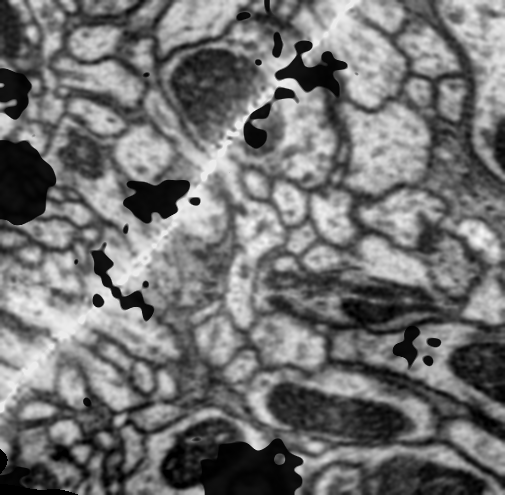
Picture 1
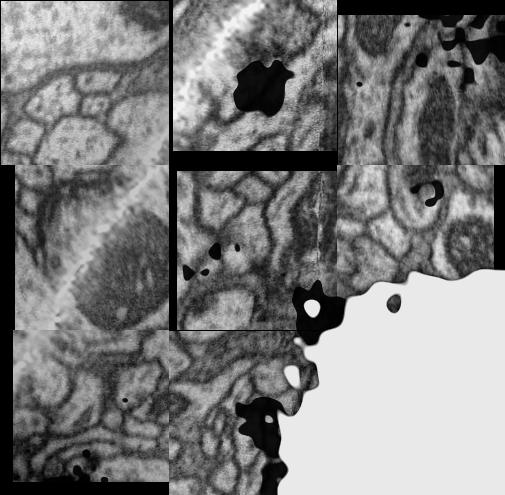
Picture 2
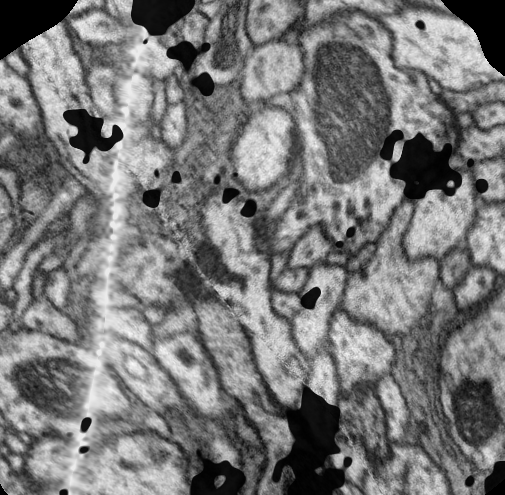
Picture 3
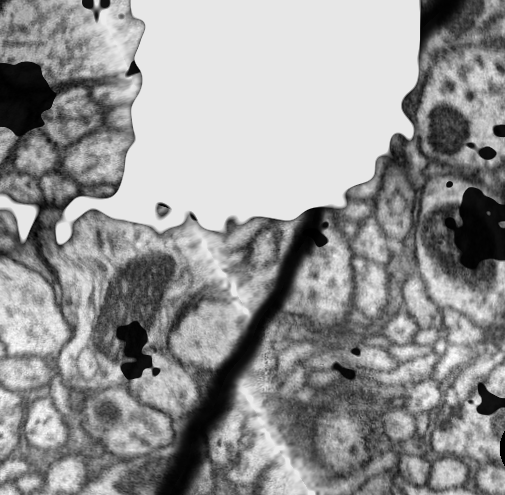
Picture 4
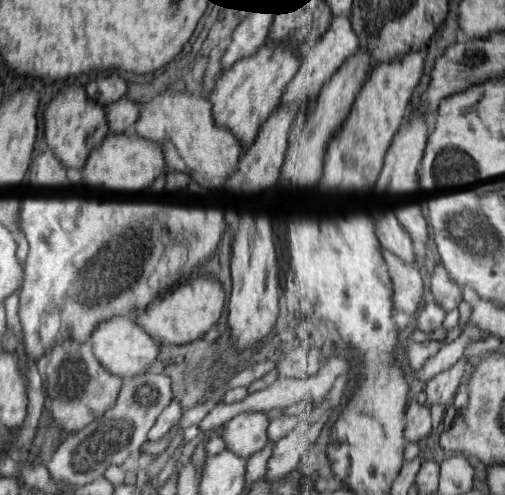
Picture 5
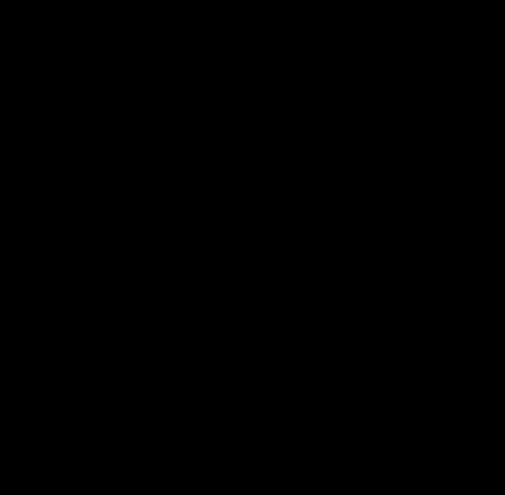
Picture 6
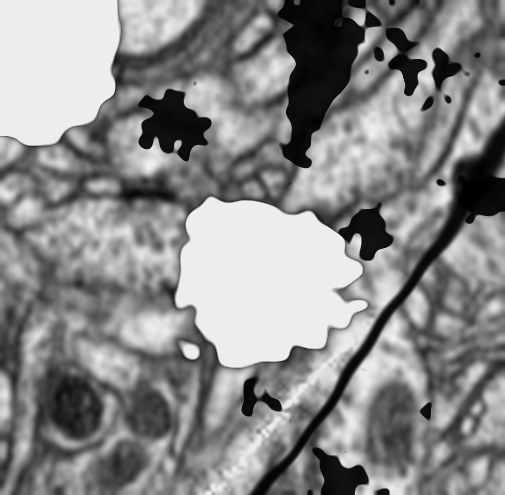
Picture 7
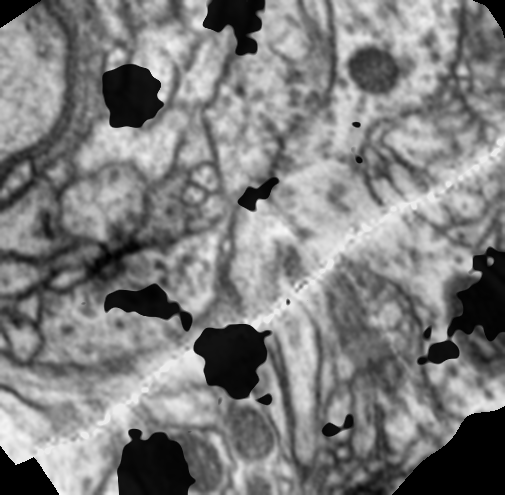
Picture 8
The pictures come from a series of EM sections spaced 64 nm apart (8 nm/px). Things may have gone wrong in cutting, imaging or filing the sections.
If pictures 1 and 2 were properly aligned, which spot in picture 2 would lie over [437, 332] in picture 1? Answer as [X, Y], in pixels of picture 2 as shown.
[347, 72]

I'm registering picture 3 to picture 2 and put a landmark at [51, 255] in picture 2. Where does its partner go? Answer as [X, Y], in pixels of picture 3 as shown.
[424, 93]

